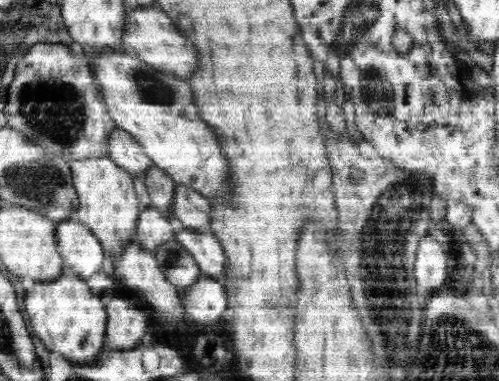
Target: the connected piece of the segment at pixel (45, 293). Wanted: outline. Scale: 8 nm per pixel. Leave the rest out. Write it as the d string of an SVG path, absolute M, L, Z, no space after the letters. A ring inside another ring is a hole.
M61 274L49 283L41 283L29 291L33 291L33 293L27 295L25 309L27 309L29 321L31 321L29 327L31 327L39 345L45 345L48 351L61 353L66 360L79 365L91 365L93 362L97 362L103 353L108 315L105 305L101 302L101 297L91 292L86 279L76 275Z

